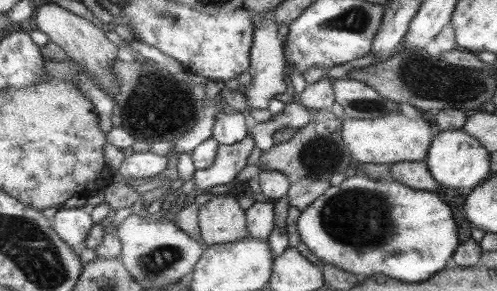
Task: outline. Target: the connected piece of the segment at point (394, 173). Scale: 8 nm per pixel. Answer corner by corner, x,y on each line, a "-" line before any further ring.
398,162
390,164
390,179
402,182
402,185
410,186
410,189
425,189
436,191
438,182
428,172
425,162

